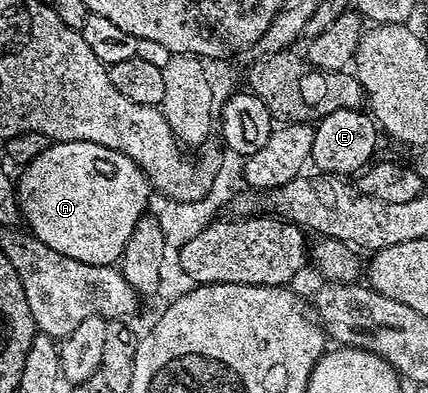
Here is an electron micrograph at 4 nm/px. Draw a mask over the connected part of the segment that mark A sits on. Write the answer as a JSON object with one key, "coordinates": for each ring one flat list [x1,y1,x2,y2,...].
{"coordinates":[[51,141,49,148,40,152,36,160,21,167,19,174,22,175,16,178,18,209,29,233,48,244,48,248,84,264,112,266,121,259,124,244,128,244,132,228,136,228,142,215,147,213,149,206,146,205,152,195,146,173,131,158,124,156,124,152,104,148,104,144]]}

